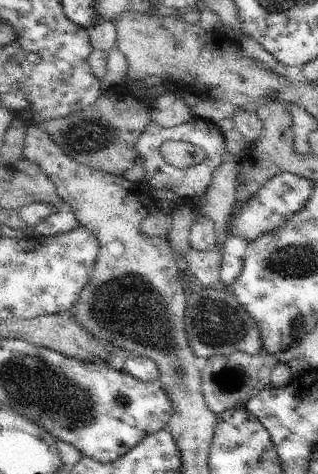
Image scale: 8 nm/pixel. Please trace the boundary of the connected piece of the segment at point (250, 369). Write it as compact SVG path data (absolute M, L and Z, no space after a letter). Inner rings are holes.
M237 351L228 356L214 356L202 362L202 376L204 379L204 392L210 408L218 416L223 412L237 408L237 405L245 405L257 392L263 391L272 383L272 369L278 364L278 359L271 354L250 354Z

